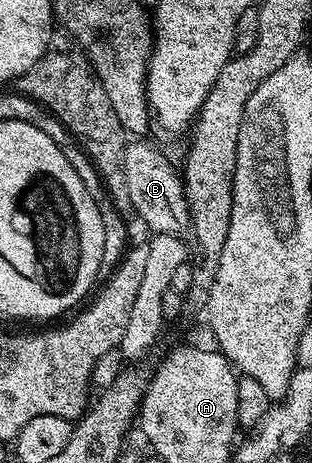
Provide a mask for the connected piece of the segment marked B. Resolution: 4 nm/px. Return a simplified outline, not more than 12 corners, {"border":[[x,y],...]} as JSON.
{"border":[[129,143],[132,211],[153,233],[189,231],[184,182],[158,149]]}

